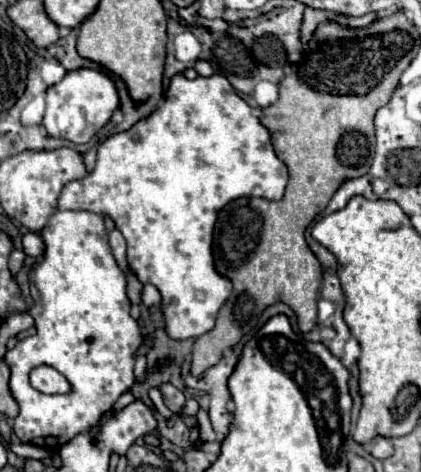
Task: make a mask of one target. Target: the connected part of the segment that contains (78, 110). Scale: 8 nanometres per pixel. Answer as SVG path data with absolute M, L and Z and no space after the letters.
M77 69L67 73L57 85L51 85L47 89L43 127L49 137L67 139L73 143L87 143L99 129L109 123L117 107L119 97L115 83L105 73L95 69Z

